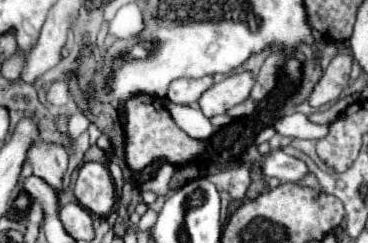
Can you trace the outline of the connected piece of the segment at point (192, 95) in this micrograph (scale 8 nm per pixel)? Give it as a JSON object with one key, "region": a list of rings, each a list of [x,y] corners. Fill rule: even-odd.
{"region":[[[202,76],[202,78],[196,78],[196,80],[178,78],[176,82],[172,82],[172,86],[170,86],[170,90],[168,90],[168,98],[170,98],[172,102],[192,104],[192,102],[196,102],[212,84],[214,84],[212,76]]]}

